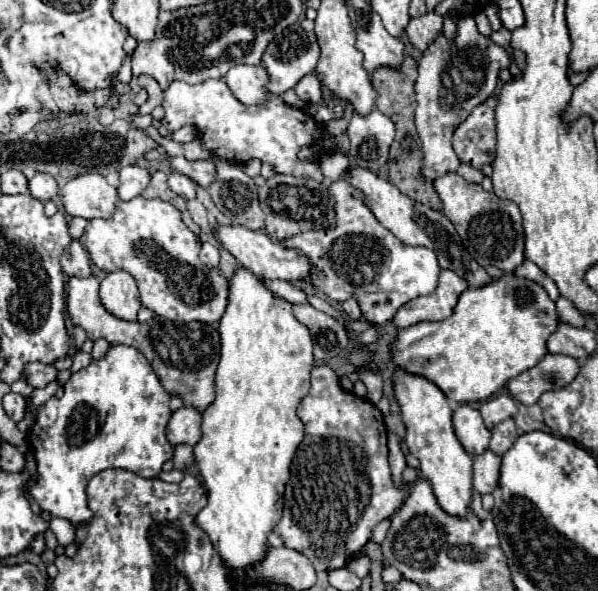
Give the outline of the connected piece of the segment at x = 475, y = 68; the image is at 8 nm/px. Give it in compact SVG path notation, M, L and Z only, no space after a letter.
M462 17L458 19L458 39L448 41L442 33L436 37L436 41L428 47L426 53L422 53L422 59L418 61L418 79L414 85L416 91L416 129L418 137L422 141L422 153L424 153L424 165L420 169L424 181L434 181L436 177L442 177L446 173L452 173L460 167L460 161L452 149L452 133L456 127L472 113L472 109L480 103L484 103L498 85L498 75L502 69L508 69L512 63L510 55L498 47L490 37L484 37L478 33L474 17Z

